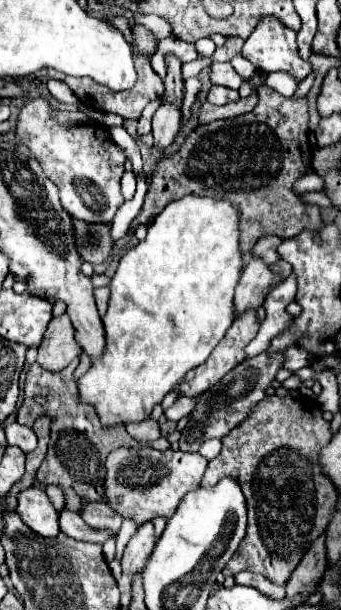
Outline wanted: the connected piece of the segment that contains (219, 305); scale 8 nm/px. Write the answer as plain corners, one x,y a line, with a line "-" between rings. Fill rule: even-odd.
184,197
184,199
178,199
178,201
172,201
156,219
154,223
150,225
148,229
148,235
144,241
140,241
134,249
126,251
120,259
120,265
116,269
116,275
112,277
110,281
110,299
108,299
108,311
106,315
102,317
104,321
104,329
106,329
106,349
100,357
92,359
92,365
90,369
78,379
78,397
80,397
80,403
88,403
96,409
98,417
100,417
100,423
104,427
114,427
114,425
126,425
126,423
138,423
138,421
144,421
150,417
154,405
162,403
162,399
174,391
174,387
184,379
184,375
202,365
212,349
218,345
218,341
224,337
224,333
228,331
228,325
232,325
232,319
234,319
234,289
236,289
236,283
240,279
240,273
242,273
242,257
240,257
240,251
238,251
238,213
236,213
236,207
234,205
228,205
226,201
212,201
212,197

